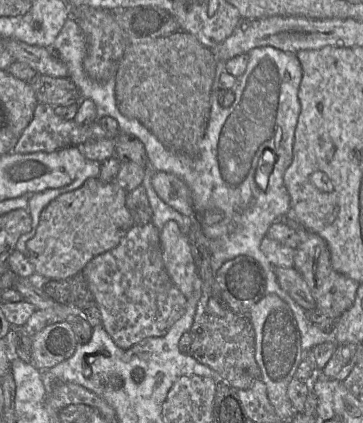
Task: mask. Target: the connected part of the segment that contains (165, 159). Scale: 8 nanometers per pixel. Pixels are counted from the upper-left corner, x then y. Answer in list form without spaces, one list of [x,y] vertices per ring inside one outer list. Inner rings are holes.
[[[71,16],[65,21],[60,33],[52,45],[53,52],[64,62],[68,70],[68,76],[77,86],[81,99],[92,100],[97,108],[96,120],[98,121],[110,116],[116,119],[121,133],[130,134],[137,137],[144,144],[148,164],[157,172],[172,173],[180,177],[188,187],[194,192],[196,207],[199,210],[199,221],[204,235],[210,240],[211,267],[214,272],[228,260],[239,255],[249,255],[255,258],[262,266],[266,286],[265,294],[278,295],[291,309],[300,333],[300,343],[303,353],[311,351],[316,345],[326,341],[334,342],[334,331],[324,332],[315,327],[307,318],[307,312],[299,306],[285,291],[283,291],[277,281],[274,266],[268,261],[261,251],[261,241],[266,235],[269,227],[275,221],[282,220],[290,215],[290,196],[284,185],[284,174],[293,159],[293,146],[295,129],[301,110],[298,98],[300,82],[302,80],[302,67],[296,53],[285,52],[272,46],[261,46],[251,49],[248,54],[248,64],[245,72],[237,78],[237,83],[232,89],[235,94],[233,104],[224,108],[218,98],[219,78],[213,80],[211,93],[211,114],[209,123],[200,145],[200,155],[198,158],[175,155],[168,150],[159,139],[143,124],[136,119],[124,116],[118,109],[115,97],[116,77],[111,77],[106,82],[98,82],[91,79],[83,69],[83,60],[87,53],[87,44],[83,31],[78,23]],[[271,150],[275,154],[275,162],[271,158],[265,161],[267,151]],[[258,165],[269,174],[267,188],[261,190],[256,183],[255,175]]]

